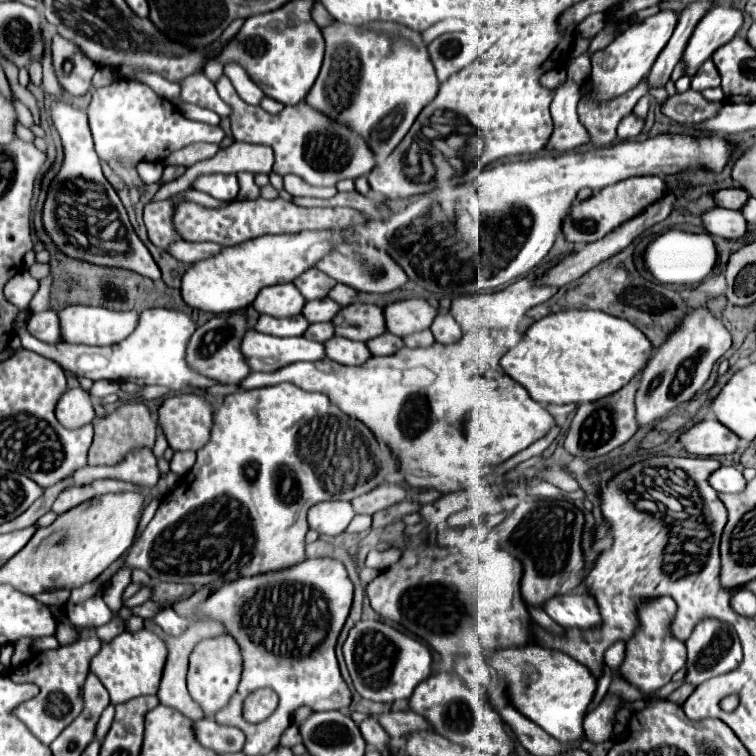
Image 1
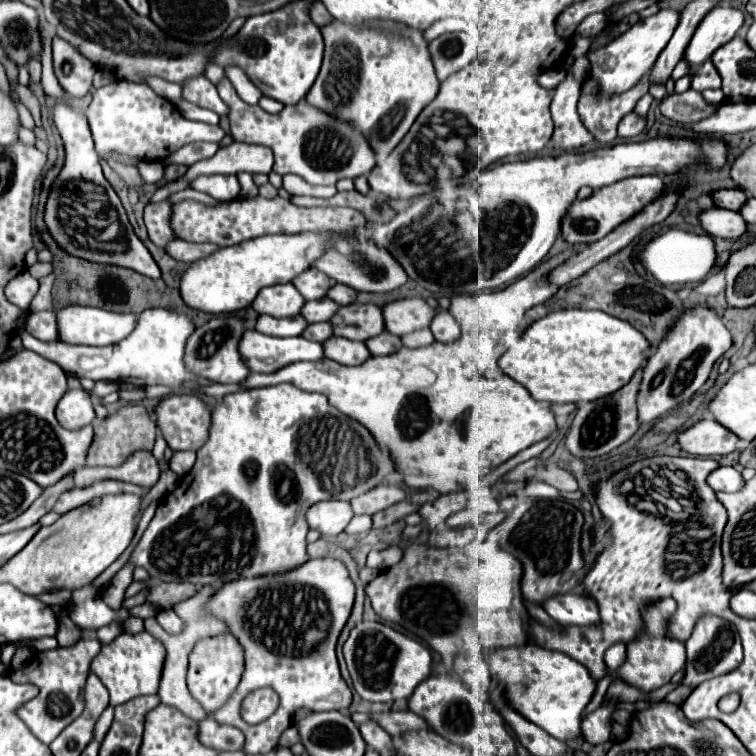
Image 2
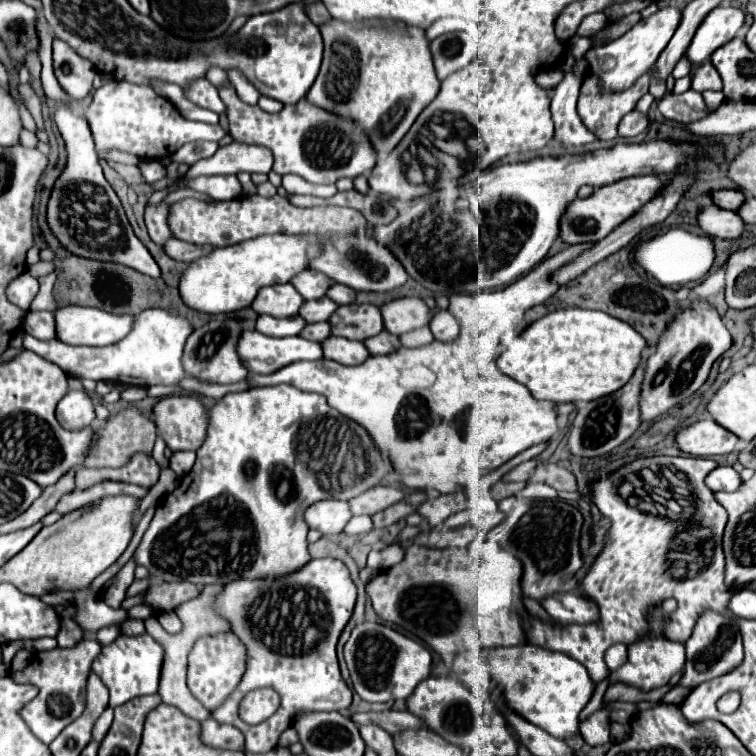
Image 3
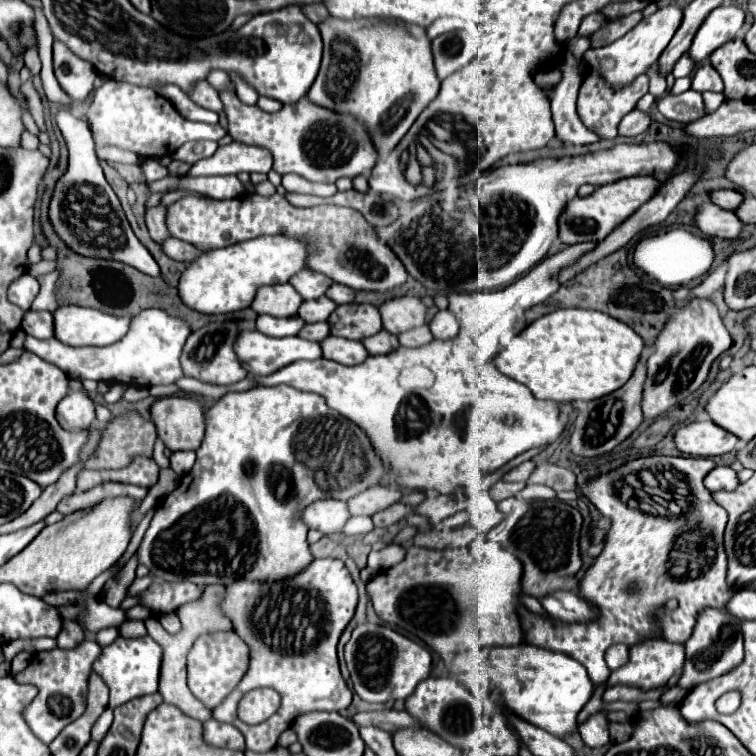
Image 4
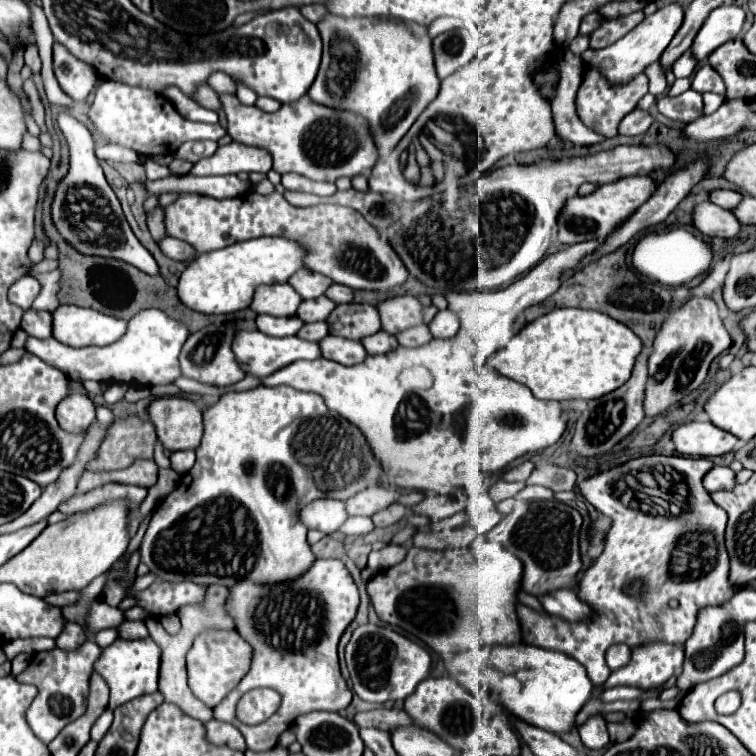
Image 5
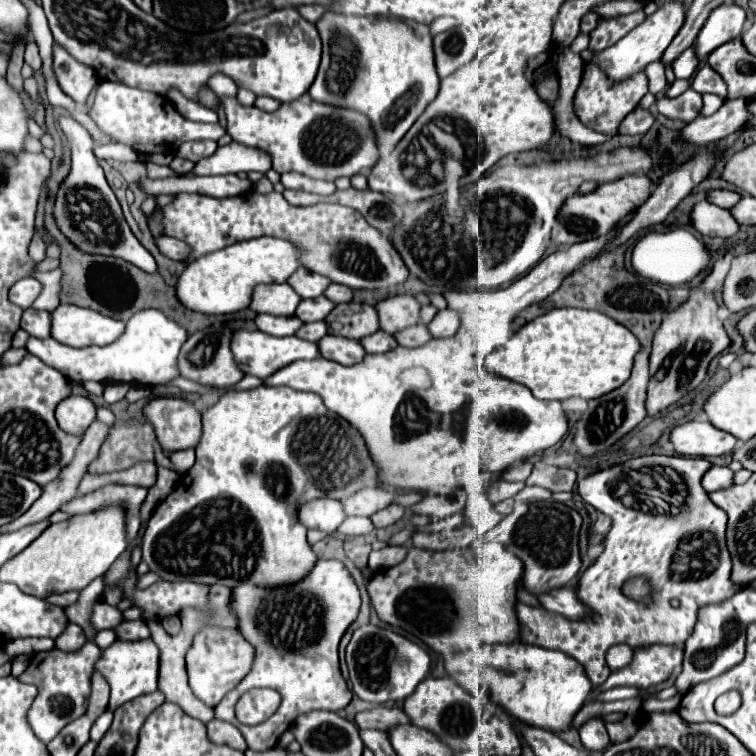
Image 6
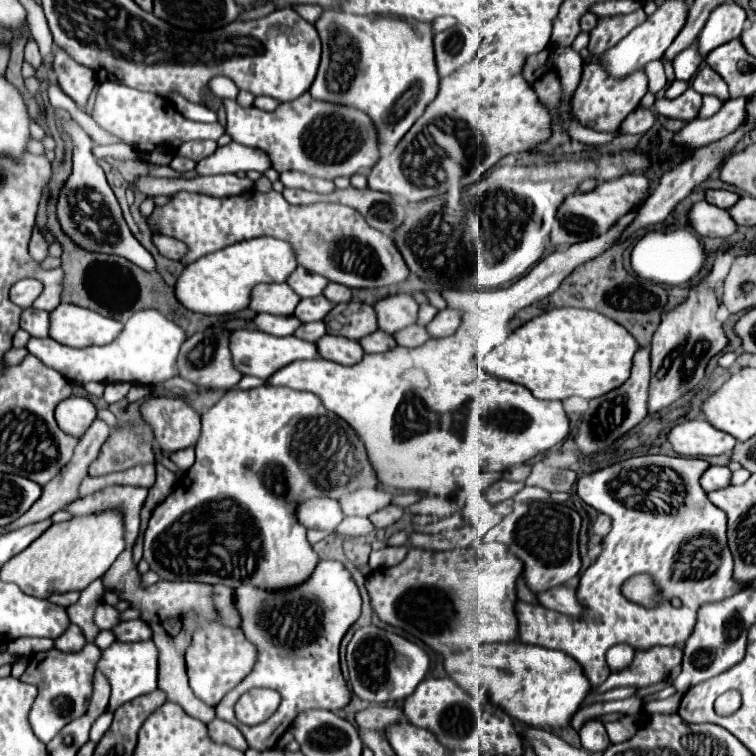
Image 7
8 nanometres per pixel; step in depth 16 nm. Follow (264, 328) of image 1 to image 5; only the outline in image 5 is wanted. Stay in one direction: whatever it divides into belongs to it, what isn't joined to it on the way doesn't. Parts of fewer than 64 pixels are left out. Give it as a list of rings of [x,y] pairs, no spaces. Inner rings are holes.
[[[260,314],[256,318],[256,326],[264,334],[282,338],[282,336],[294,336],[302,328],[302,320],[298,316],[278,318],[278,316],[270,316],[270,314]]]

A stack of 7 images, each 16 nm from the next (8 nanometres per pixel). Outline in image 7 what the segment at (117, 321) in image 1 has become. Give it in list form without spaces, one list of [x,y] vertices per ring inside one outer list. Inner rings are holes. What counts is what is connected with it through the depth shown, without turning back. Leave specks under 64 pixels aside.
[[[64,302],[50,312],[50,338],[70,348],[108,344],[120,334],[122,326],[122,322],[104,318],[98,312]]]

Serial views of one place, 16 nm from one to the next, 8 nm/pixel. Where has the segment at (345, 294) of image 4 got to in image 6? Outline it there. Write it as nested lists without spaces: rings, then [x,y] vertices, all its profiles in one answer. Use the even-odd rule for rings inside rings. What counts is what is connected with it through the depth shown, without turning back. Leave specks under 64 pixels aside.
[[[330,284],[326,290],[324,290],[324,296],[328,300],[332,300],[334,304],[342,304],[342,302],[350,302],[352,300],[352,290],[348,286],[340,286],[340,284]]]

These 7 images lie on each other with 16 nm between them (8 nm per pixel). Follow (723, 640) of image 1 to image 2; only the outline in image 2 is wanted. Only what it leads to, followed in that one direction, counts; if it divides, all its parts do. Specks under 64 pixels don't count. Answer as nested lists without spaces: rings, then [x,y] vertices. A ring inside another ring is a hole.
[[[706,614],[704,618],[698,620],[692,636],[686,640],[686,652],[688,652],[688,660],[686,660],[686,672],[682,684],[688,686],[698,686],[710,678],[726,674],[742,662],[742,644],[736,628],[732,628],[732,624],[728,624],[720,616],[712,616],[712,614]]]

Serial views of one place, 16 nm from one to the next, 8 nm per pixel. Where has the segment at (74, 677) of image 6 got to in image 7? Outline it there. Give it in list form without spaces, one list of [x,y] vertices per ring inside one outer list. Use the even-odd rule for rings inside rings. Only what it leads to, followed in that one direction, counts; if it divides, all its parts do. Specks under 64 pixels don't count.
[[[86,644],[80,652],[66,654],[52,648],[48,652],[38,652],[30,656],[28,668],[20,680],[38,688],[38,696],[30,710],[30,726],[44,744],[50,742],[68,722],[76,720],[86,712],[88,700],[92,696],[92,680],[100,654],[102,652],[96,644]]]

